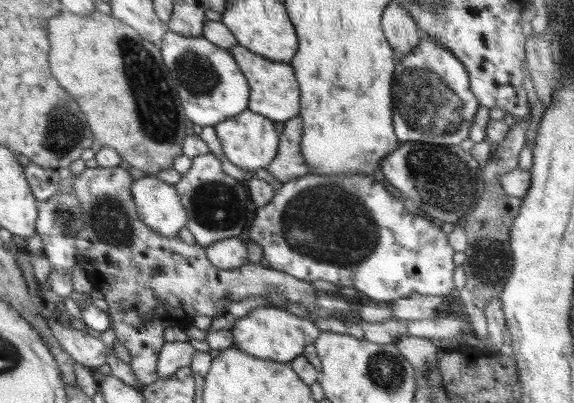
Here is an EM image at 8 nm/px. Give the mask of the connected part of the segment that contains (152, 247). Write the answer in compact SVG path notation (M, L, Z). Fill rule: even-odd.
M119 166L84 169L74 179L73 192L81 202L83 216L87 227L76 235L74 239L74 258L86 272L86 277L93 288L104 294L104 299L110 305L107 314L110 316L110 328L114 330L116 338L123 344L130 354L131 369L137 381L142 385L150 385L158 381L157 360L160 349L166 342L164 330L166 328L192 326L196 316L207 316L212 319L228 313L232 302L247 299L248 296L258 294L281 294L291 303L302 304L308 311L312 311L317 304L316 290L310 283L297 280L288 274L274 268L263 268L261 264L246 264L245 266L223 270L214 267L206 257L205 248L198 244L190 246L179 237L166 237L154 232L139 219L135 202L131 193L133 183L130 173ZM122 308L156 308L156 312L134 312Z

